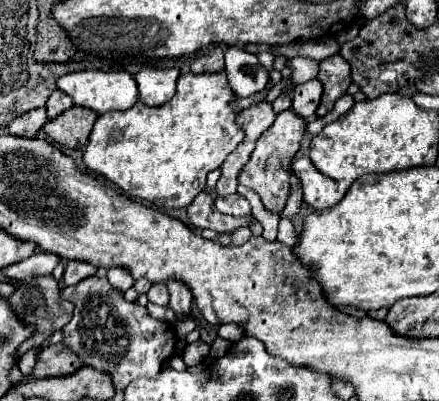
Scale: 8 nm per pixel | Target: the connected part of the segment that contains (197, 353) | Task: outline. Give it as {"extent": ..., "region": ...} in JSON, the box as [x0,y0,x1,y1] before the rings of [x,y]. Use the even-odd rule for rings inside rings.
{"extent":[181,341,209,367],"region":[[[195,341],[195,343],[191,343],[191,345],[185,347],[185,351],[183,351],[181,357],[183,357],[183,361],[189,367],[197,367],[197,365],[203,363],[203,359],[207,357],[207,353],[209,353],[209,345],[205,345],[203,341]]]}

